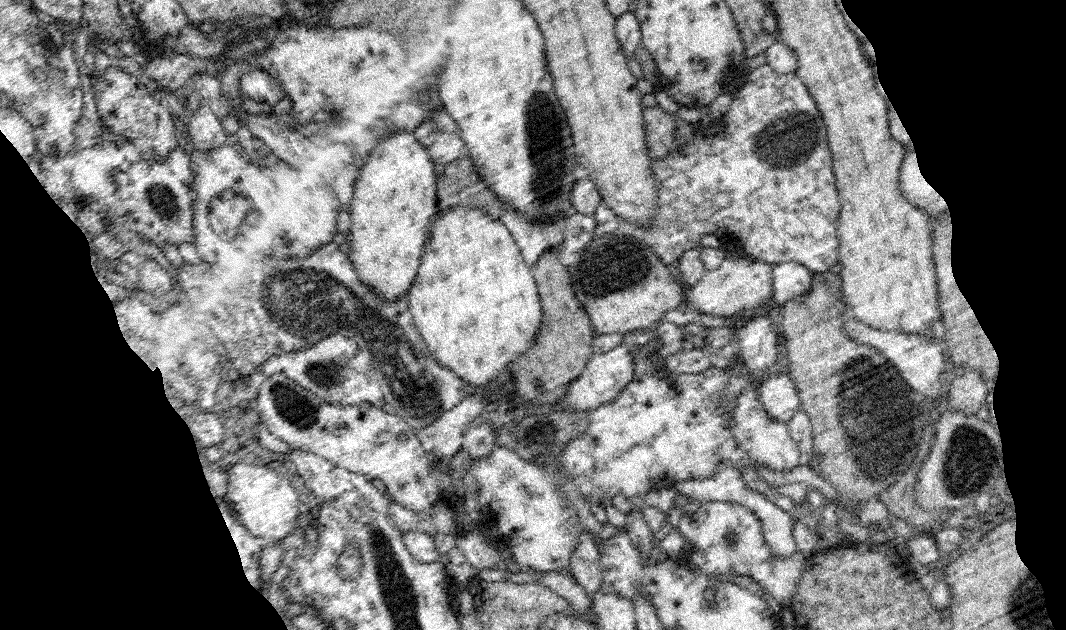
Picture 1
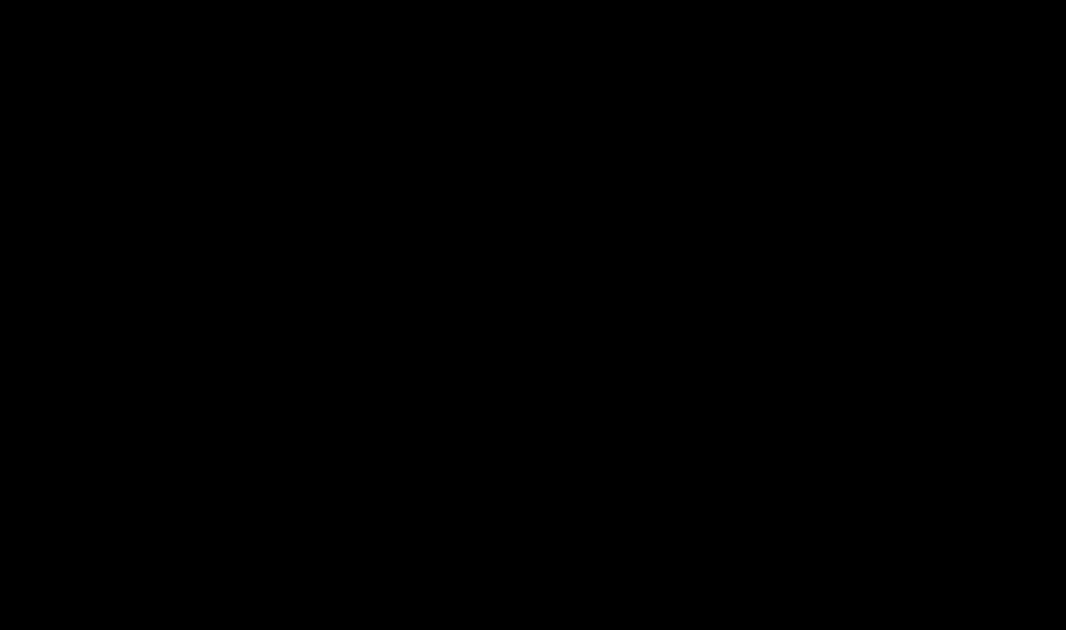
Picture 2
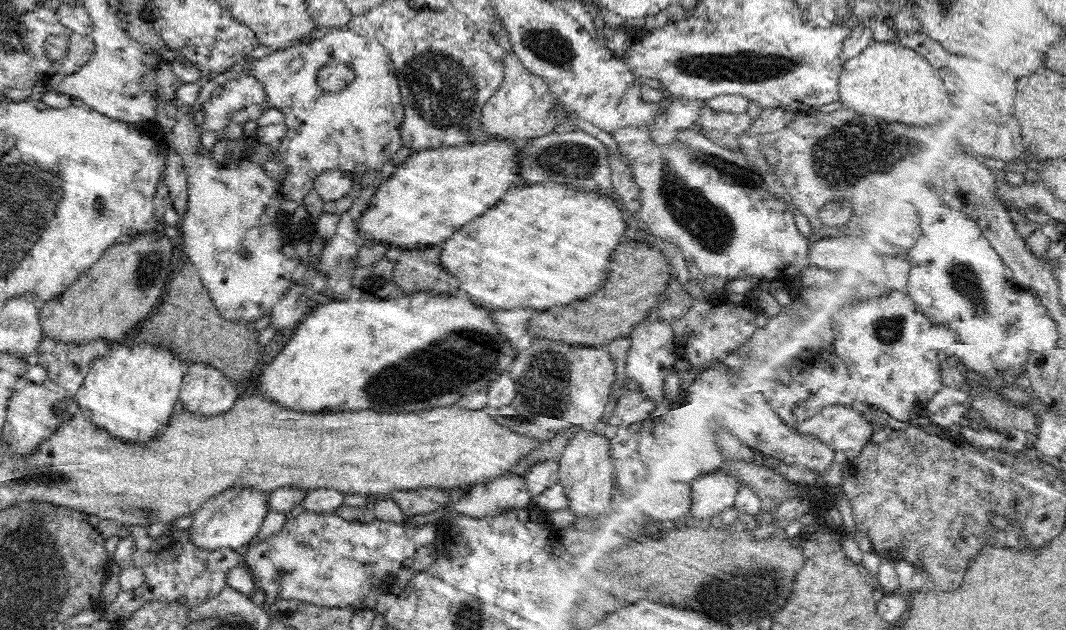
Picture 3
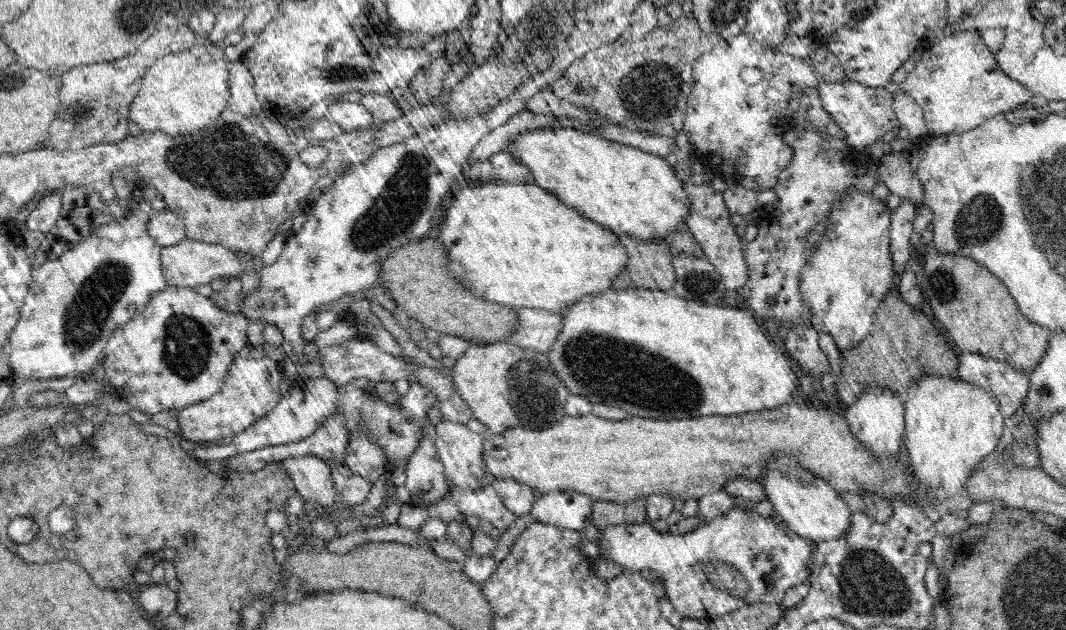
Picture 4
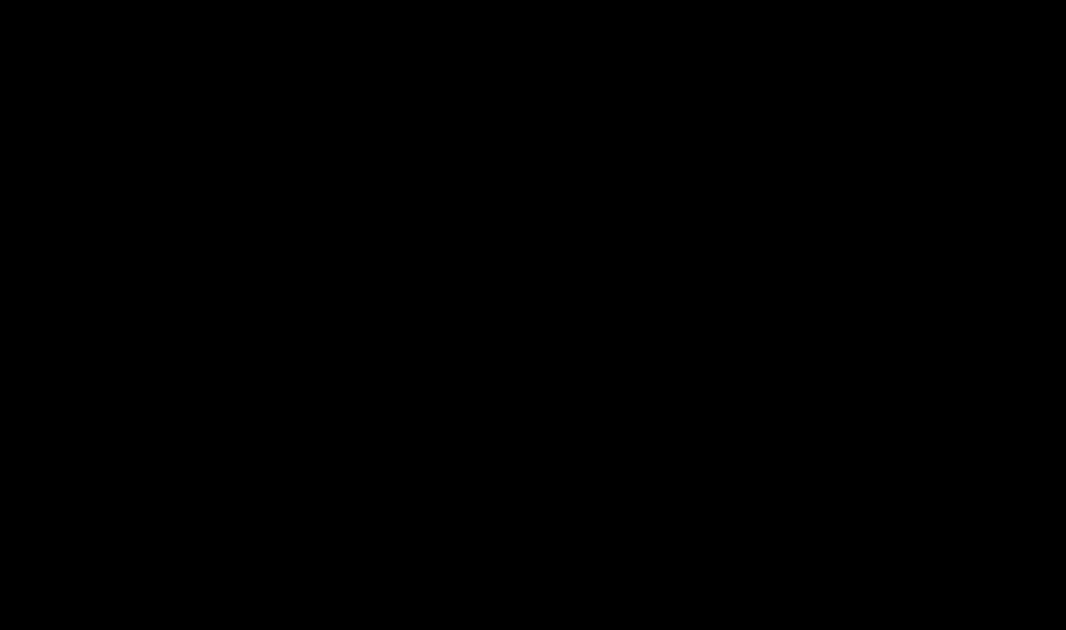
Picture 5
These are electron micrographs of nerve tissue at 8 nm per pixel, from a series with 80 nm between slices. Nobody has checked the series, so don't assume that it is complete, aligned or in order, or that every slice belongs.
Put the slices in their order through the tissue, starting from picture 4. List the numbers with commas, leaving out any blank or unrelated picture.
4, 3, 1

